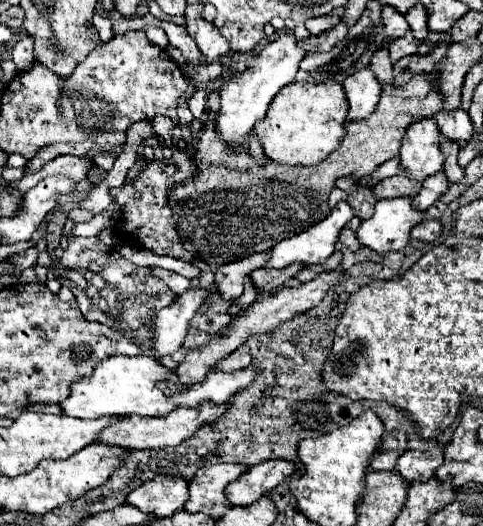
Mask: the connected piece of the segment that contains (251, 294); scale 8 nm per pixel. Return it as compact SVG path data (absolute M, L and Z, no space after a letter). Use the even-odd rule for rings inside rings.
M248 277L248 279L246 279L246 283L244 283L244 293L240 295L240 303L246 307L246 305L254 303L256 299L258 299L258 291L256 291L256 287L254 287L252 279Z

